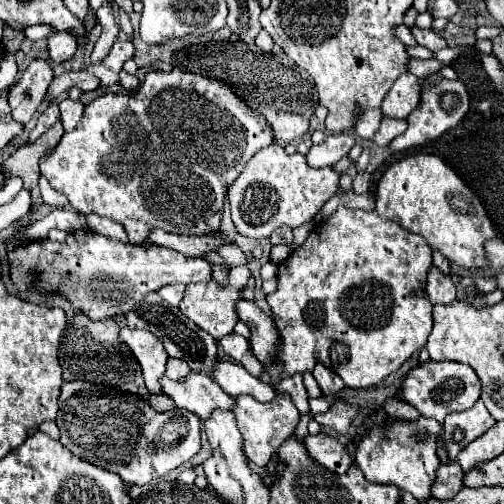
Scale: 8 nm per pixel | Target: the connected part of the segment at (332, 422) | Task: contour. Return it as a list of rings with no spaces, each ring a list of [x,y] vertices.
[[[336,401],[326,413],[318,413],[313,416],[313,419],[316,419],[322,427],[330,427],[338,433],[346,433],[354,415],[356,415],[356,407],[350,407],[342,401]]]

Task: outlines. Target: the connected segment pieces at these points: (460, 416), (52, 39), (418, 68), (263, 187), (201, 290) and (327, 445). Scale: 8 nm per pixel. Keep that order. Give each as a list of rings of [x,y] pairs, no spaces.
[[[476,401],[476,405],[468,411],[450,413],[444,421],[444,441],[446,441],[446,451],[448,451],[450,459],[454,461],[456,455],[470,441],[478,439],[494,423],[496,423],[496,419],[488,413],[488,409],[482,401]]]
[[[52,31],[48,37],[48,61],[54,65],[60,65],[68,59],[72,59],[74,51],[78,49],[76,39],[70,33],[60,33],[60,31]]]
[[[410,58],[408,63],[408,71],[418,77],[419,79],[423,79],[428,74],[439,72],[442,67],[444,67],[444,63],[436,60],[434,58],[430,59],[415,59]]]
[[[280,143],[276,145],[268,145],[264,149],[260,149],[246,165],[246,169],[240,173],[240,177],[228,187],[228,201],[230,201],[230,209],[232,209],[232,221],[236,225],[236,231],[244,237],[250,239],[262,239],[262,237],[270,237],[270,233],[280,227],[280,225],[288,225],[292,229],[296,229],[298,225],[304,225],[308,219],[312,219],[322,205],[336,193],[338,187],[338,179],[340,175],[336,171],[332,171],[332,167],[324,167],[324,169],[312,169],[306,165],[304,155],[294,153],[288,155],[284,151],[284,147]]]
[[[237,266],[230,270],[228,275],[228,283],[222,287],[215,281],[209,283],[192,283],[186,287],[186,295],[180,303],[180,311],[192,319],[200,329],[208,331],[216,341],[226,337],[228,333],[232,333],[234,325],[238,323],[238,317],[236,317],[236,309],[234,309],[234,303],[236,299],[242,299],[242,289],[245,288],[248,280],[252,277],[250,270],[245,266]]]
[[[319,433],[318,435],[308,435],[304,439],[304,443],[306,443],[306,449],[314,461],[318,461],[320,465],[324,465],[326,469],[330,469],[338,475],[346,473],[348,467],[352,465],[350,453],[338,439]]]

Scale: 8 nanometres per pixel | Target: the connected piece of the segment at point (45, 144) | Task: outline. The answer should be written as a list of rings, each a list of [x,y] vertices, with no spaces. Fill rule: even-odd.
[[[56,121],[52,125],[52,129],[48,129],[34,143],[26,143],[18,151],[14,151],[10,155],[10,159],[2,165],[4,175],[18,175],[18,177],[22,177],[24,189],[28,189],[30,195],[32,195],[34,209],[42,205],[42,197],[40,197],[40,191],[38,191],[38,177],[40,177],[38,161],[40,161],[40,157],[44,153],[48,153],[48,149],[54,149],[58,145],[62,133],[64,133],[64,127],[62,127],[60,121]]]

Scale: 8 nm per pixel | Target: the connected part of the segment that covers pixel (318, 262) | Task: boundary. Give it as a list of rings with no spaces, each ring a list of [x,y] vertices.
[[[338,207],[328,219],[320,221],[312,229],[308,239],[298,249],[294,249],[278,265],[278,273],[276,273],[278,289],[272,295],[266,297],[266,301],[268,301],[270,309],[272,309],[274,325],[278,327],[278,333],[280,333],[280,339],[282,339],[280,349],[276,351],[276,361],[280,361],[280,365],[282,365],[280,377],[290,377],[290,375],[296,375],[296,373],[312,371],[316,363],[322,363],[328,369],[332,369],[336,375],[340,375],[346,387],[350,387],[350,389],[364,389],[364,387],[380,383],[384,377],[394,373],[406,359],[412,357],[412,353],[416,353],[418,349],[422,349],[426,345],[426,339],[428,339],[428,335],[432,331],[432,303],[426,297],[426,275],[428,275],[430,267],[432,267],[432,249],[420,235],[408,233],[404,227],[396,225],[394,221],[380,219],[376,211]]]

